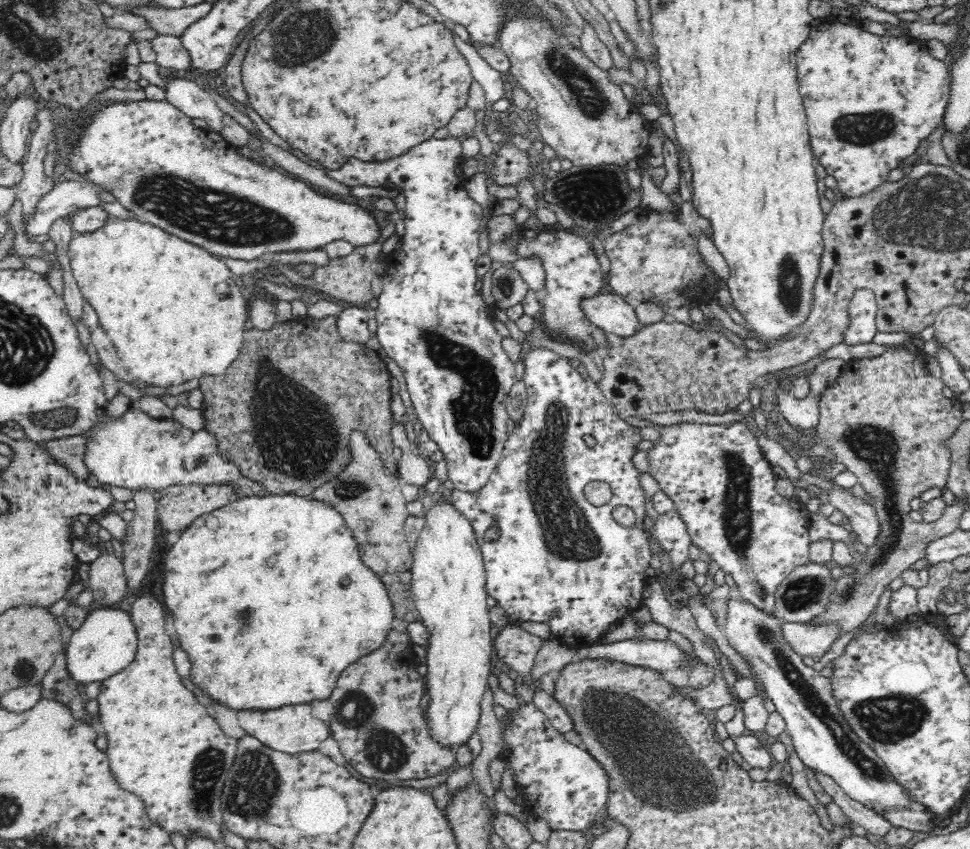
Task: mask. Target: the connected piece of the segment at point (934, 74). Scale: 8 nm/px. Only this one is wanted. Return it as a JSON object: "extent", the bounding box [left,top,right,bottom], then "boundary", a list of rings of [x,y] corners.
{"extent":[796,23,951,198],"boundary":[[[816,23],[806,41],[800,45],[796,58],[799,93],[801,94],[807,118],[807,131],[813,158],[824,168],[826,174],[836,180],[836,188],[843,198],[862,198],[866,194],[876,190],[880,184],[888,182],[888,172],[898,168],[902,160],[910,158],[916,150],[919,150],[920,142],[926,140],[940,124],[943,123],[944,114],[948,102],[950,102],[951,77],[946,69],[944,61],[936,59],[928,54],[926,47],[919,46],[919,41],[910,42],[907,36],[893,37],[890,35],[872,34],[866,30],[860,30],[858,26],[846,26],[846,24]]]}

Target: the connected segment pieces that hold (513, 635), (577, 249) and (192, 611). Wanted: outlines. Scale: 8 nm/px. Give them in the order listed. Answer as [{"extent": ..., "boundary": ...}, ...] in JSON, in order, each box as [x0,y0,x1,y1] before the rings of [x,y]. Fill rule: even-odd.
[{"extent":[493,623,544,686],"boundary":[[[510,623],[495,632],[493,645],[496,654],[508,668],[518,672],[520,682],[532,686],[538,680],[525,682],[523,679],[534,666],[535,658],[544,646],[544,638],[520,628],[518,623]]]},{"extent":[516,226,607,348],"boundary":[[[553,226],[540,230],[537,236],[532,240],[527,240],[526,236],[522,235],[518,246],[516,246],[518,258],[528,258],[528,256],[539,256],[544,261],[544,269],[546,269],[547,282],[544,297],[544,304],[538,314],[534,317],[537,322],[544,321],[544,326],[548,326],[548,331],[552,336],[564,336],[565,339],[572,339],[576,345],[585,344],[587,348],[588,342],[592,342],[592,348],[600,348],[607,345],[606,332],[593,326],[591,322],[581,313],[579,300],[582,297],[593,296],[600,294],[606,290],[605,274],[602,271],[601,264],[595,254],[595,249],[592,244],[589,244],[582,236],[566,232],[565,230],[556,230]]]},{"extent":[164,493,395,710],"boundary":[[[267,493],[264,495],[236,496],[216,510],[201,514],[187,526],[179,540],[171,546],[164,558],[164,604],[176,614],[176,642],[190,658],[194,670],[189,678],[222,704],[232,708],[250,710],[276,710],[281,706],[328,700],[334,690],[340,672],[356,662],[356,658],[376,650],[391,631],[395,618],[393,604],[380,574],[364,564],[360,556],[359,542],[354,531],[336,507],[320,499],[308,500],[298,493]]]}]

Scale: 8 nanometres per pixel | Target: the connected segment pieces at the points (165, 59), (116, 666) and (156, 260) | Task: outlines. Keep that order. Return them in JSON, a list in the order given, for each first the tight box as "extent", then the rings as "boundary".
[{"extent":[149,35,190,72],"boundary":[[[156,35],[149,41],[151,49],[155,52],[155,62],[164,68],[175,68],[190,72],[190,59],[177,36]]]},{"extent":[66,606,138,686],"boundary":[[[126,606],[96,607],[85,616],[85,621],[73,631],[66,654],[68,671],[82,686],[90,683],[102,683],[106,678],[120,672],[128,666],[138,650],[138,635],[135,622]]]},{"extent":[67,215,247,386],"boundary":[[[108,215],[108,220],[106,220],[104,226],[98,228],[98,230],[84,232],[84,234],[73,234],[72,240],[68,244],[67,254],[73,276],[83,298],[94,308],[102,328],[114,343],[117,356],[122,360],[124,368],[136,380],[152,382],[152,384],[158,384],[158,386],[174,386],[190,380],[192,376],[196,376],[199,380],[204,375],[221,375],[236,360],[240,352],[240,346],[243,344],[247,305],[238,284],[236,284],[236,280],[234,280],[232,270],[226,266],[226,260],[216,257],[216,255],[201,246],[190,244],[186,240],[180,240],[178,236],[168,234],[158,226],[139,222],[134,218],[124,220],[124,218],[116,218],[116,216],[110,215]]]}]

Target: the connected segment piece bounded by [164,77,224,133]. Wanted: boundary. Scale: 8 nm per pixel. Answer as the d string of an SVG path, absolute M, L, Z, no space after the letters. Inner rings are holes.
M170 77L164 86L166 100L178 107L190 118L203 119L208 130L221 132L222 112L206 90L200 88L192 78Z

